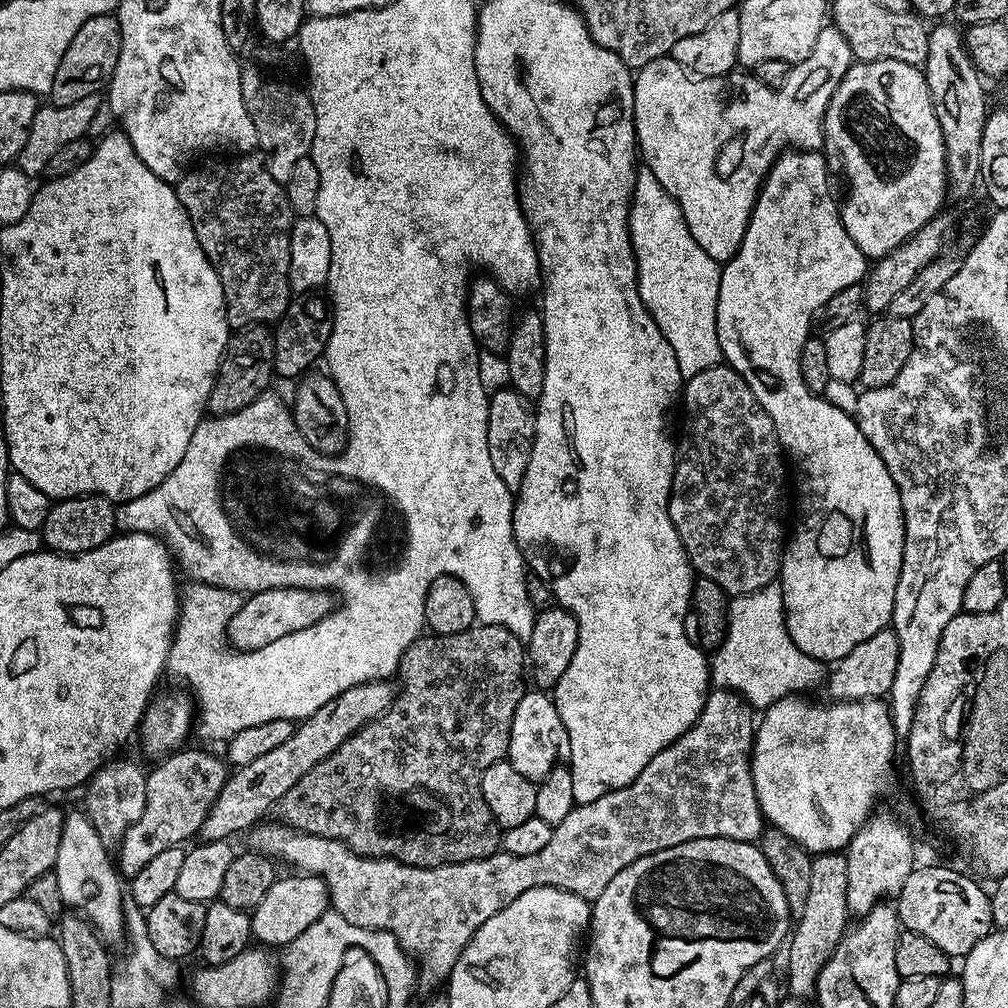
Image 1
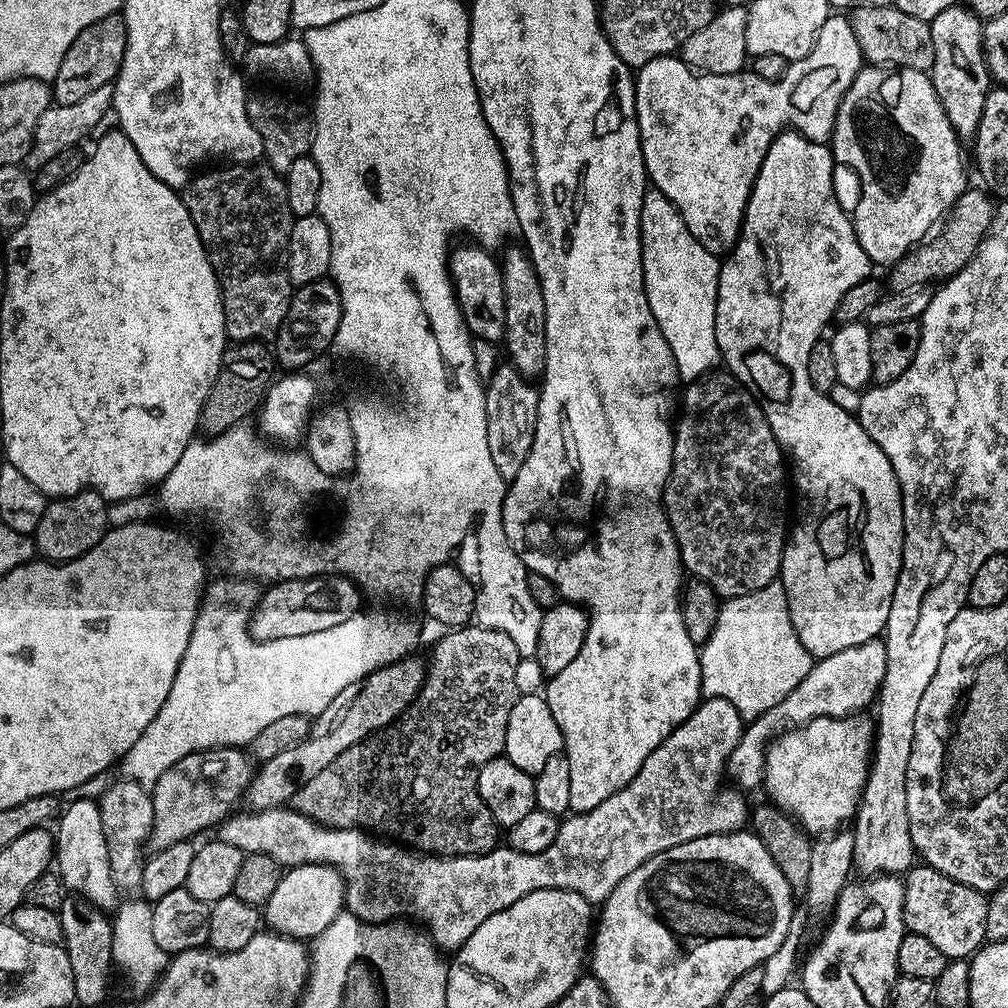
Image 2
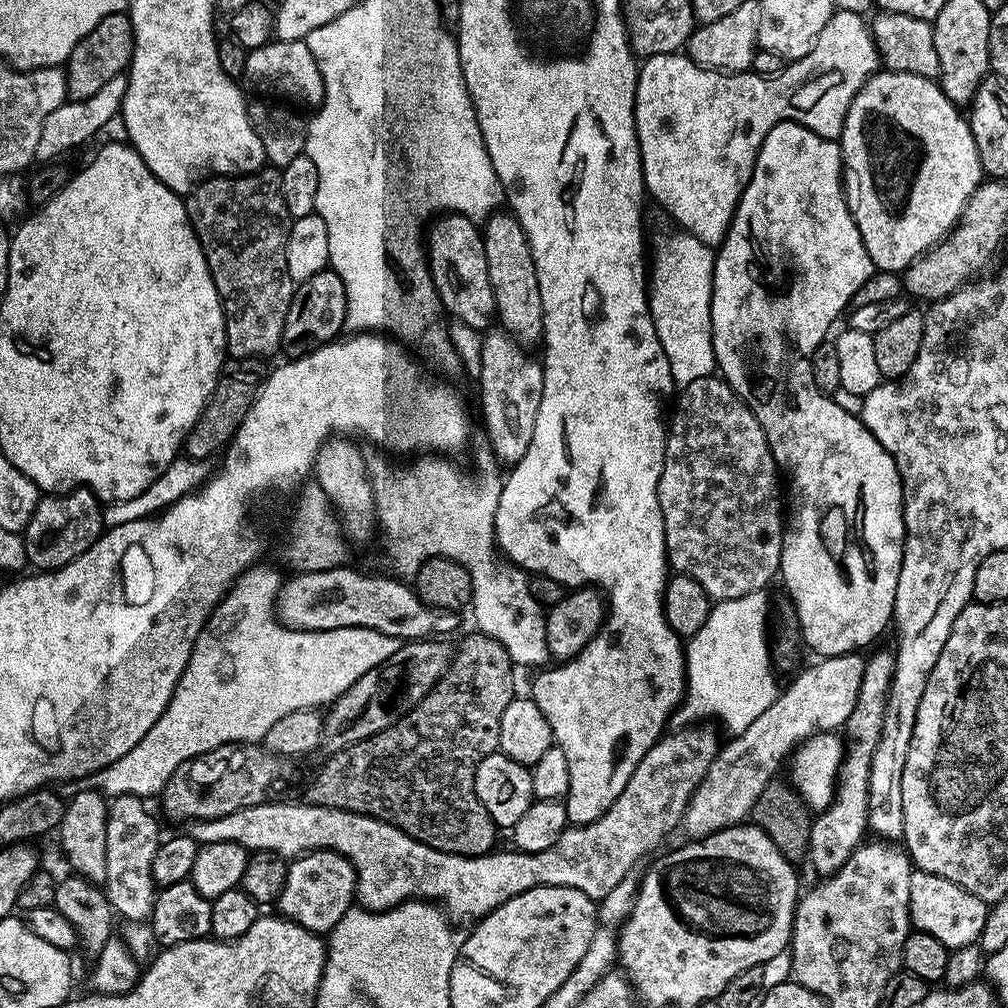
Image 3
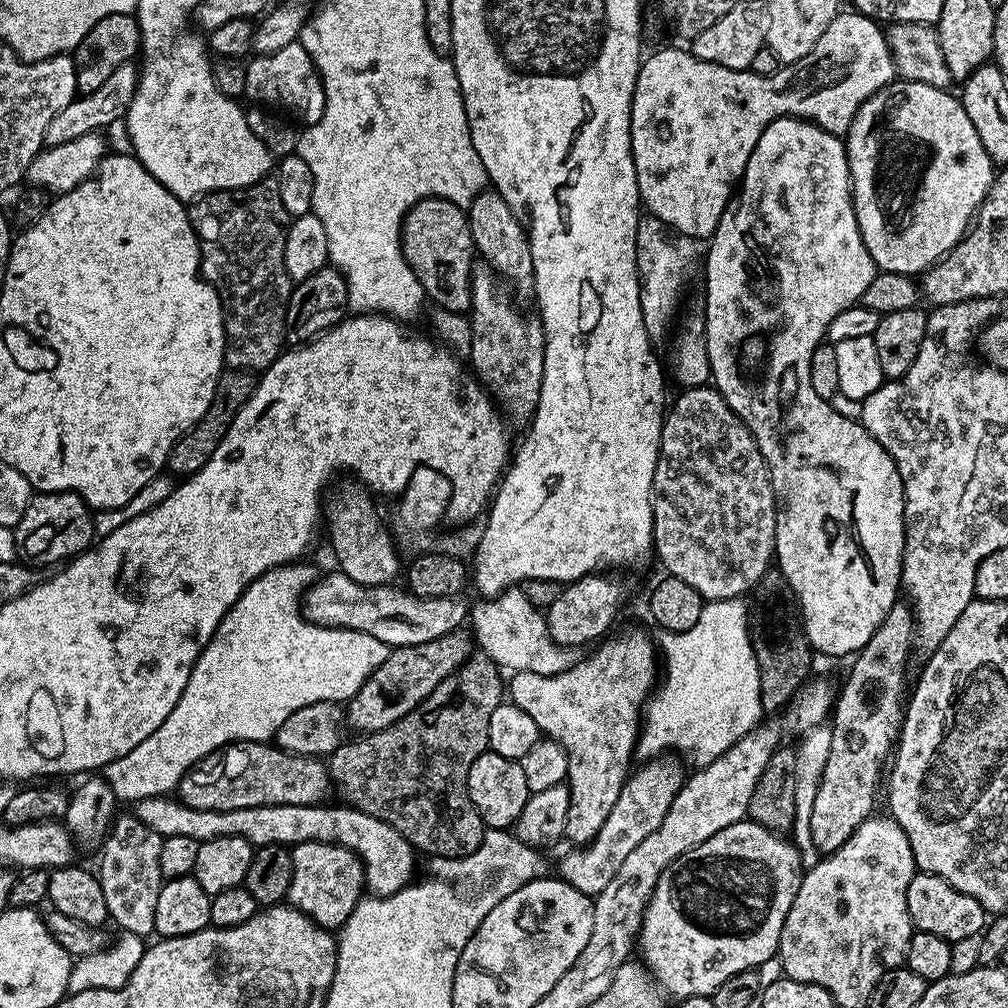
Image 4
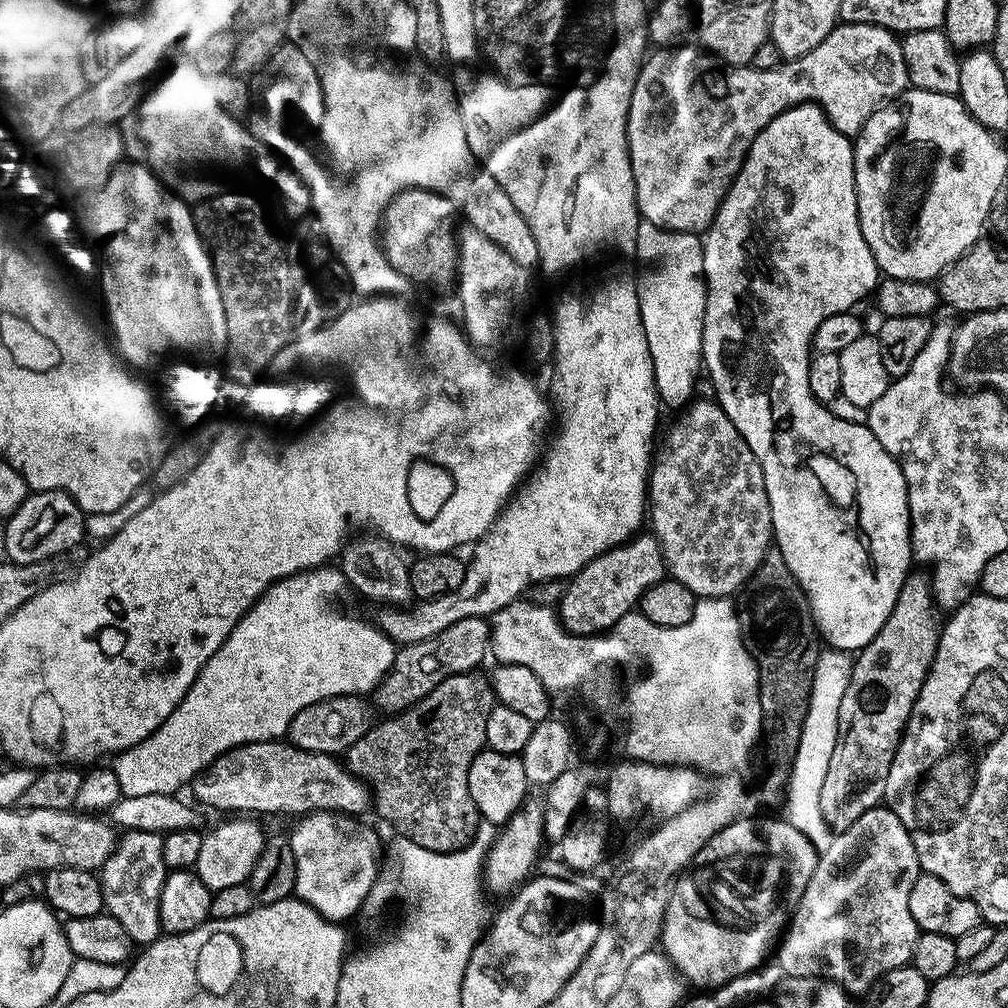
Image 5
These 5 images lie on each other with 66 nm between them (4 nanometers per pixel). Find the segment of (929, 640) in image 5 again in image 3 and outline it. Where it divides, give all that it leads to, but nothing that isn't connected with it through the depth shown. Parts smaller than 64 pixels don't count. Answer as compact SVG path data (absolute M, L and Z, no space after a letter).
M891 651L876 652L864 661L864 673L862 674L862 686L858 686L858 702L854 702L854 710L850 710L850 718L842 729L844 742L844 760L840 764L840 775L836 781L836 797L832 799L832 805L819 813L812 821L810 830L810 842L808 843L807 863L812 863L812 868L817 872L817 877L827 878L832 876L854 854L854 850L865 843L864 832L869 831L868 827L868 783L870 782L870 764L874 758L874 750L878 746L878 738L882 734L884 715L886 714L886 702L892 685L894 674L895 655Z

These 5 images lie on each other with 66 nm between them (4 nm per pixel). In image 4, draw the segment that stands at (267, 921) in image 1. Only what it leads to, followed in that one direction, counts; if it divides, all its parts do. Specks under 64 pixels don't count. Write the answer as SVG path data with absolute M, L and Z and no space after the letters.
M307 840L295 845L291 854L294 878L290 878L287 903L309 916L313 924L329 930L343 928L366 888L364 864L360 857L354 855L350 849L343 848L341 844L327 844L317 840Z

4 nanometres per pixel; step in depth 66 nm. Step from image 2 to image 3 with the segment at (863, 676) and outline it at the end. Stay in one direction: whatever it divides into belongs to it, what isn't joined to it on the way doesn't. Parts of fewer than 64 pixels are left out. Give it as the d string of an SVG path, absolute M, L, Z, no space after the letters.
M847 652L844 656L826 656L817 659L815 661L817 664L797 671L789 679L793 680L789 682L788 689L785 692L783 689L768 703L766 710L762 710L762 714L758 714L758 718L754 718L754 722L746 726L746 730L735 733L729 739L732 741L729 744L727 741L717 751L710 770L706 770L702 782L688 799L688 808L684 812L682 821L682 832L688 835L685 837L689 841L701 840L704 836L741 823L751 813L754 802L758 802L758 794L762 794L762 790L766 790L766 786L777 775L776 767L779 766L780 759L784 755L785 759L817 732L836 732L843 729L844 723L850 718L850 710L854 710L854 702L858 702L858 686L862 686L864 661L863 655Z

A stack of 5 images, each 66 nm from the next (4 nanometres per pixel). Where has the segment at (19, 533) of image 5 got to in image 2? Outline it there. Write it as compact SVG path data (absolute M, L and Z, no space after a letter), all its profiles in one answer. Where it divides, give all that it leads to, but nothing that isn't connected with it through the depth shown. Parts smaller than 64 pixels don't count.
M91 490L53 499L42 514L42 522L38 522L34 533L37 553L49 562L77 560L86 554L86 550L98 546L108 531L108 506L109 501Z

